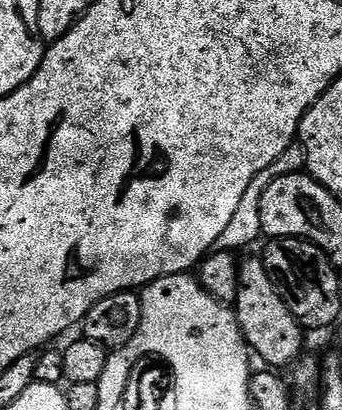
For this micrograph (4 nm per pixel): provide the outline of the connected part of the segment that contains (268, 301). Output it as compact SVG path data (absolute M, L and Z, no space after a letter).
M261 259L241 261L238 273L240 286L236 301L236 315L242 336L253 355L263 360L263 365L274 370L286 370L303 355L302 335L304 329L298 319L284 306L284 298L272 286L272 278L268 278L268 270L263 266Z

